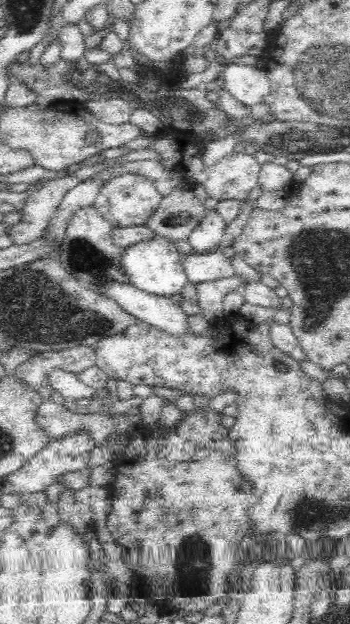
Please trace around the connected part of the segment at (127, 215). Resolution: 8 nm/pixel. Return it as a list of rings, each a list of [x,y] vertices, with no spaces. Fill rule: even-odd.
[[[120,171],[120,175],[111,178],[96,188],[96,199],[92,207],[107,219],[115,229],[132,226],[146,226],[148,219],[156,213],[163,196],[158,193],[150,178],[137,175],[136,171]]]

